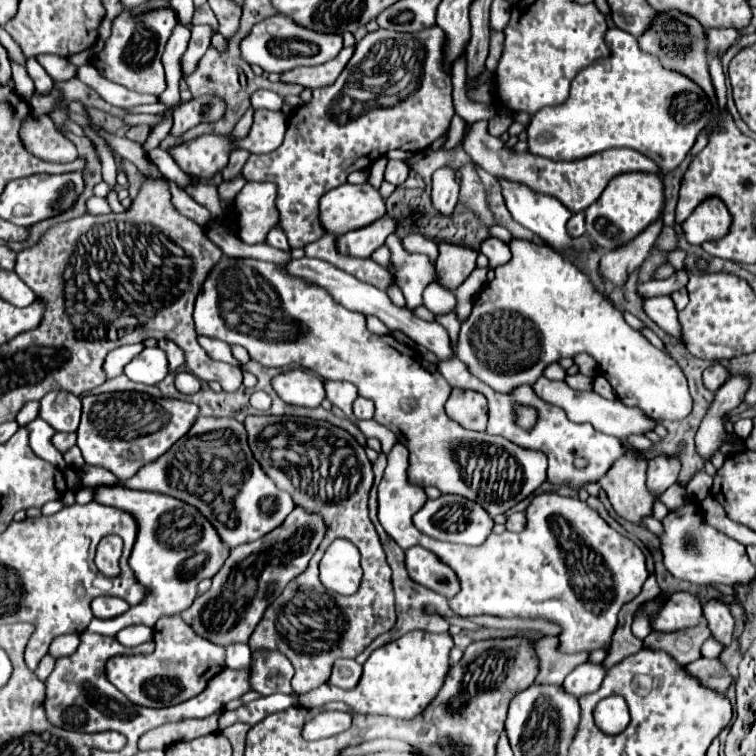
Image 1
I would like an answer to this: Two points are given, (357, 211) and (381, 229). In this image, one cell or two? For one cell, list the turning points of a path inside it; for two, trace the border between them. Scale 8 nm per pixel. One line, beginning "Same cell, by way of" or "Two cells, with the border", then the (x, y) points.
Two cells, with the border (337, 237), (347, 234), (352, 230), (368, 226), (368, 224), (372, 224), (372, 222), (376, 222), (376, 220), (386, 215)

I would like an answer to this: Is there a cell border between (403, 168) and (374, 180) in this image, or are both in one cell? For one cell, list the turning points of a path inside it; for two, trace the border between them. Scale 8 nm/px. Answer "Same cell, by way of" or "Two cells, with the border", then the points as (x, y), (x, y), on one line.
Two cells, with the border (384, 181), (384, 174), (389, 160)

